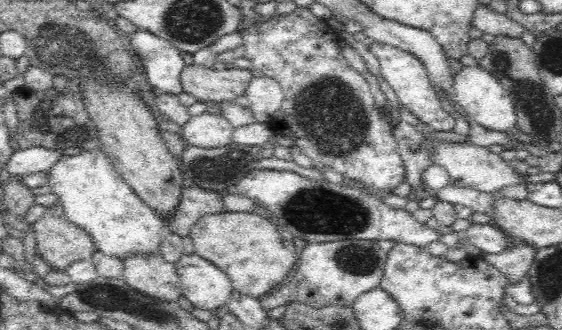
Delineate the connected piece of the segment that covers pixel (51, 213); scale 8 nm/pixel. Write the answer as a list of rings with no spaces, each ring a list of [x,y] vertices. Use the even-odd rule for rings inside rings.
[[[59,203],[47,208],[32,230],[36,235],[36,254],[56,270],[66,270],[72,263],[91,258],[96,252],[92,238],[66,219]]]

